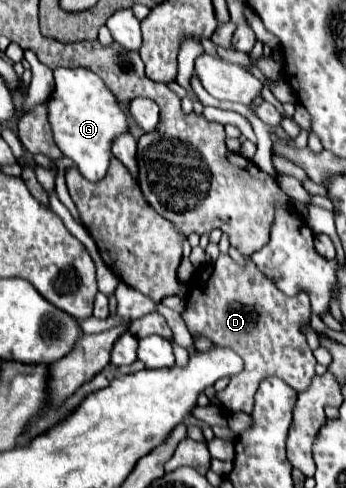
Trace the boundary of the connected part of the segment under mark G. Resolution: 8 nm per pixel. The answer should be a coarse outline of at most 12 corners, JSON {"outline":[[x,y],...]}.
{"outline":[[56,68],[48,120],[84,178],[104,178],[126,116],[86,68]]}

